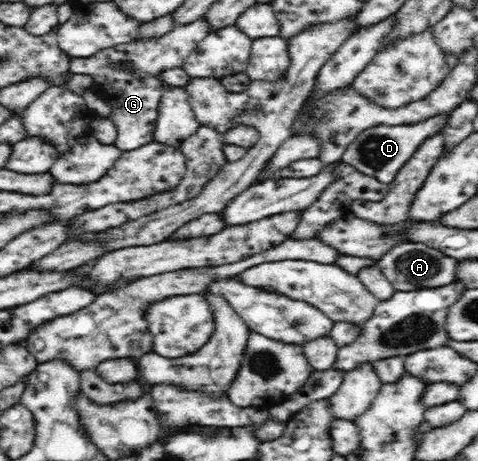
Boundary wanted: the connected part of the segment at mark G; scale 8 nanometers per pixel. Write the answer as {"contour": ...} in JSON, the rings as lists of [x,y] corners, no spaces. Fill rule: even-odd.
{"contour":[[[201,17],[189,25],[179,25],[161,37],[137,39],[133,42],[102,49],[92,57],[75,58],[71,56],[70,71],[74,75],[90,76],[93,92],[111,105],[111,117],[117,127],[117,138],[114,143],[122,152],[131,151],[153,142],[153,133],[158,119],[158,107],[165,85],[158,79],[162,72],[182,68],[187,57],[197,44],[213,32],[206,19]],[[124,62],[133,66],[133,73],[120,67]]]}

